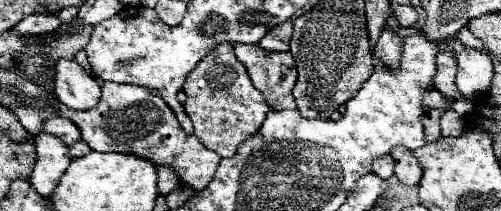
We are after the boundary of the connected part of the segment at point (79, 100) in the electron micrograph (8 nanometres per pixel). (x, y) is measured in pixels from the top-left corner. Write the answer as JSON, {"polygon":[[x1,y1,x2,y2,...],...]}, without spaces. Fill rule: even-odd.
{"polygon":[[59,59,55,63,55,95,57,99,71,107,87,111,95,107,101,97,101,87,95,77,91,77,73,59]]}

